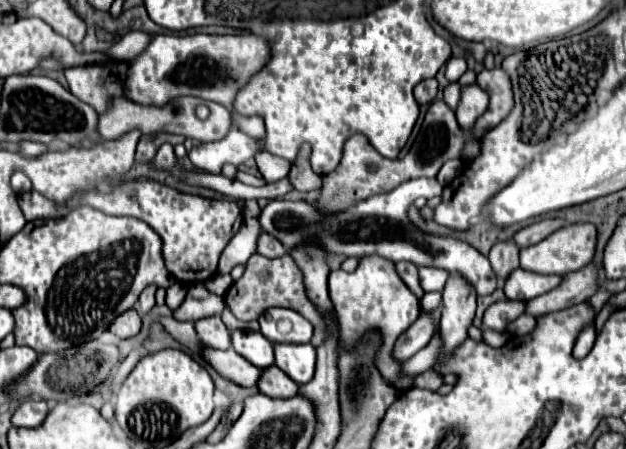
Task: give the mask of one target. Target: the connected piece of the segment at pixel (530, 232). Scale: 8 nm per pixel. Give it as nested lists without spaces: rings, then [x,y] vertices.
[[[541,220],[541,222],[535,222],[527,228],[521,228],[515,236],[513,236],[513,242],[519,246],[519,248],[527,248],[527,246],[533,246],[537,242],[541,242],[543,238],[547,238],[549,234],[553,234],[555,230],[559,230],[563,226],[563,220]]]

